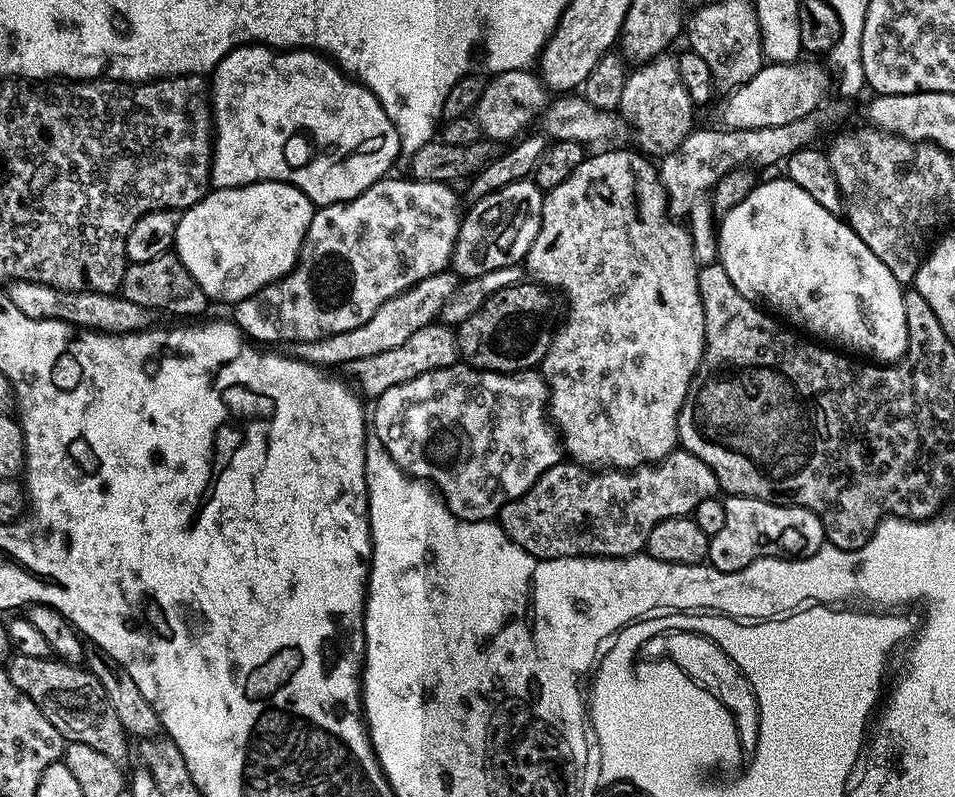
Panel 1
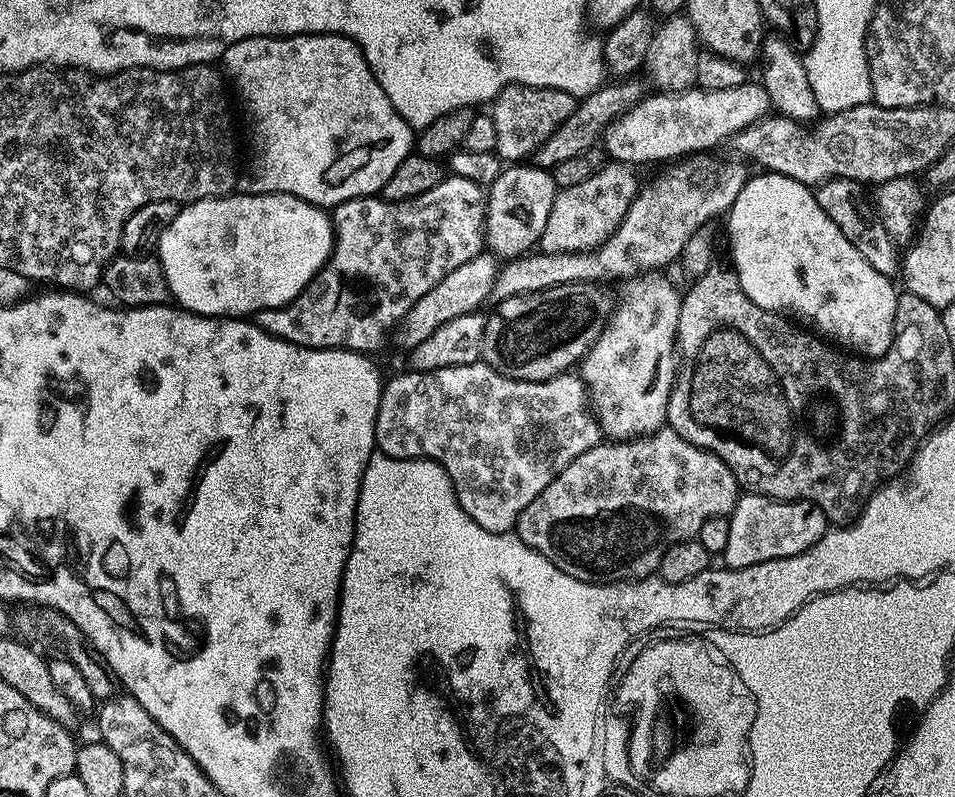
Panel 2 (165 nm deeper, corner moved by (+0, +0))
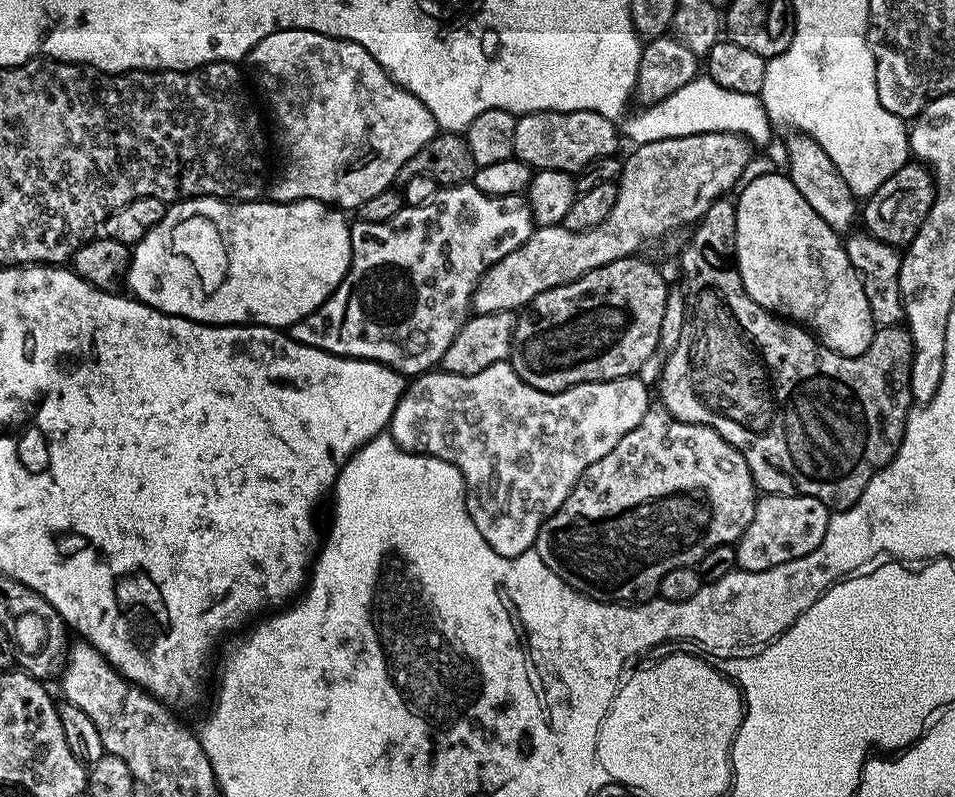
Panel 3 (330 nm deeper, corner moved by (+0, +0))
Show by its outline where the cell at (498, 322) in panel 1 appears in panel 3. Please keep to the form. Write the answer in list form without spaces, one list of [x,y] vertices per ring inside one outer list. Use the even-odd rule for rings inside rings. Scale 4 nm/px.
[[[639,255],[627,256],[626,258],[618,258],[606,266],[598,266],[594,270],[582,274],[582,278],[578,278],[574,282],[563,284],[562,286],[554,286],[550,290],[538,294],[526,305],[523,311],[516,316],[516,325],[514,326],[514,334],[512,335],[512,350],[510,353],[511,366],[518,374],[518,378],[522,378],[522,382],[526,382],[543,392],[561,392],[570,386],[578,386],[586,382],[606,382],[607,380],[617,380],[623,376],[637,375],[641,371],[639,368],[652,355],[657,355],[660,347],[662,313],[666,310],[666,294],[668,293],[670,284],[669,281],[664,281],[663,274],[650,261],[640,259]]]

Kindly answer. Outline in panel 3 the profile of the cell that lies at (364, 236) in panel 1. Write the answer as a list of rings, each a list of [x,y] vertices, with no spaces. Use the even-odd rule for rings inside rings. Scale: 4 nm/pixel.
[[[472,182],[444,186],[436,191],[440,192],[434,193],[425,204],[416,204],[413,208],[412,205],[406,206],[401,212],[394,214],[394,218],[390,218],[386,222],[366,222],[357,219],[356,224],[351,225],[352,261],[348,267],[348,273],[342,278],[339,286],[332,291],[330,298],[326,298],[326,302],[322,302],[322,306],[318,306],[318,310],[314,310],[306,318],[302,318],[297,324],[292,325],[290,335],[293,340],[335,356],[353,356],[355,360],[373,360],[379,364],[385,364],[405,378],[415,378],[435,369],[443,361],[446,346],[450,346],[450,342],[454,342],[458,330],[468,321],[472,307],[472,295],[476,293],[478,282],[490,266],[502,262],[502,258],[506,258],[506,254],[514,254],[514,250],[518,250],[518,246],[522,246],[530,239],[534,231],[534,221],[530,206],[523,195],[488,196],[482,190],[478,190],[475,183]]]

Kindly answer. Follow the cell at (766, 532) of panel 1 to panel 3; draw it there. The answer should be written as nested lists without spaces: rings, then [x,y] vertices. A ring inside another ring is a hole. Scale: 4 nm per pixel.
[[[764,494],[757,499],[754,518],[750,518],[750,526],[746,526],[734,545],[739,571],[761,572],[775,569],[782,566],[782,562],[790,562],[794,558],[810,554],[810,550],[818,550],[824,543],[830,509],[818,502],[818,498],[799,494],[776,495]]]

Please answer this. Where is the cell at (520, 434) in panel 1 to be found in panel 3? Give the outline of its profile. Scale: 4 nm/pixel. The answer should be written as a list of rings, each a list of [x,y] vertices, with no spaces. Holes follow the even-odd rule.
[[[508,360],[478,374],[463,376],[429,370],[413,379],[400,395],[392,415],[390,435],[396,445],[417,456],[433,456],[453,464],[462,474],[468,509],[478,534],[498,554],[520,556],[535,545],[538,530],[566,502],[570,490],[598,458],[610,454],[650,407],[648,388],[639,375],[606,382],[586,382],[561,392],[543,392],[518,378]]]

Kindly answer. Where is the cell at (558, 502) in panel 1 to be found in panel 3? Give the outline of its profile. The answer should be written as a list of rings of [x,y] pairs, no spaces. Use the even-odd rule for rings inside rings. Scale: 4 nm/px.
[[[656,402],[648,407],[642,422],[638,422],[638,426],[634,426],[634,430],[630,430],[630,434],[626,434],[626,438],[622,438],[622,442],[618,442],[618,446],[614,446],[610,454],[598,458],[598,462],[594,462],[594,466],[587,468],[582,478],[578,478],[566,502],[562,502],[558,511],[550,514],[546,522],[542,522],[534,551],[540,555],[542,562],[546,562],[546,566],[550,566],[555,576],[562,578],[581,596],[604,600],[607,604],[642,604],[659,593],[662,578],[666,578],[670,570],[690,568],[699,564],[706,553],[714,550],[714,546],[735,545],[746,530],[746,526],[750,526],[750,518],[754,518],[757,499],[758,489],[750,474],[750,466],[746,466],[746,458],[742,458],[742,454],[734,450],[734,446],[726,443],[710,426],[682,422],[674,418],[674,414],[670,414],[670,410],[666,410],[663,404]]]

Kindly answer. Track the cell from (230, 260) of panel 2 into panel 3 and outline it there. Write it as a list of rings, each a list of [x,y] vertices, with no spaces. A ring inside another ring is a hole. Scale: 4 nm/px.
[[[198,196],[190,200],[175,201],[165,211],[163,218],[134,245],[130,252],[126,284],[129,284],[131,295],[142,303],[158,309],[171,316],[181,316],[187,320],[197,320],[199,324],[265,324],[267,328],[277,330],[291,329],[302,318],[306,318],[342,282],[348,273],[352,261],[352,230],[349,221],[344,221],[345,213],[335,207],[323,204],[317,200],[295,200],[293,204],[278,204],[275,202],[233,202],[218,200],[215,196]]]

